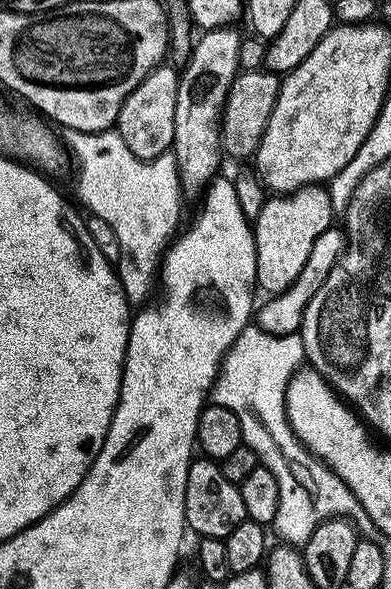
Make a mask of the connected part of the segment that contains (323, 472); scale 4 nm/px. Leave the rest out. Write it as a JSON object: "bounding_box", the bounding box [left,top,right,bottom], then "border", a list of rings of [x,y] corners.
{"bounding_box":[210,327,369,547],"border":[[[249,327],[232,345],[232,349],[224,356],[224,364],[220,367],[220,375],[216,386],[210,394],[215,404],[226,407],[226,411],[234,411],[238,415],[238,423],[242,423],[244,444],[250,446],[257,455],[259,464],[268,469],[278,479],[280,488],[280,510],[274,522],[274,533],[281,537],[281,542],[292,547],[303,547],[314,535],[321,521],[329,519],[351,519],[357,530],[369,528],[368,512],[360,506],[360,500],[344,485],[337,473],[333,473],[324,462],[309,451],[298,438],[288,422],[288,388],[292,377],[300,372],[305,364],[304,341],[299,333],[275,337],[258,327]]]}

